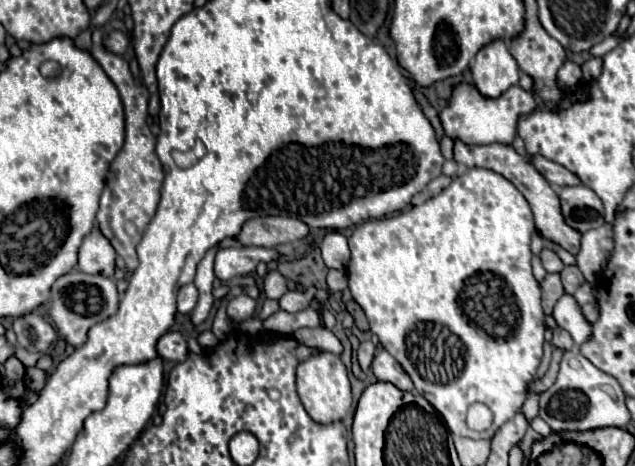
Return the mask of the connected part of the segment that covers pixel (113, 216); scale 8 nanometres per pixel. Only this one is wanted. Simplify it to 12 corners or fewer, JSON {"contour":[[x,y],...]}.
{"contour":[[93,58],[125,106],[125,144],[109,166],[97,226],[135,270],[135,246],[163,184],[149,92],[129,64]]}

